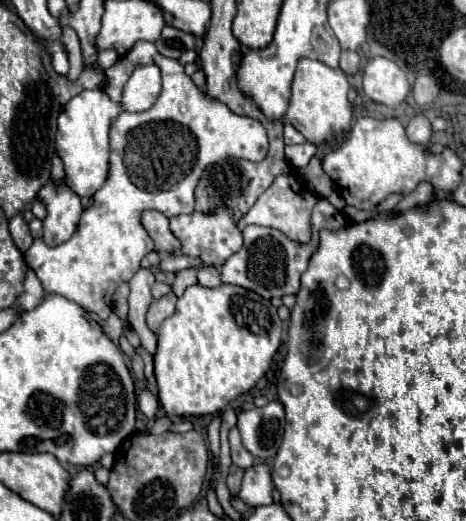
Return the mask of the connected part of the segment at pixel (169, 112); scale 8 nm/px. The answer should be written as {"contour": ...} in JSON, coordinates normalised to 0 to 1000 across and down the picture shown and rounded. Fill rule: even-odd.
{"contour":[[[298,79],[273,106],[264,106],[242,129],[225,132],[230,140],[230,167],[225,179],[238,186],[238,194],[260,194],[264,167],[273,152],[281,148],[281,136],[303,125],[333,121],[345,132],[350,148],[350,171],[341,190],[320,213],[307,217],[273,217],[264,213],[238,240],[238,321],[230,351],[204,370],[204,386],[191,401],[178,405],[170,432],[157,447],[157,455],[131,470],[105,474],[88,455],[71,463],[62,482],[54,486],[54,501],[62,512],[79,524],[79,532],[92,543],[92,555],[101,562],[127,562],[144,570],[148,578],[161,578],[165,585],[182,589],[191,601],[204,601],[208,608],[225,612],[225,601],[238,601],[238,578],[242,562],[255,551],[260,539],[277,539],[294,516],[303,497],[328,482],[328,463],[315,451],[311,436],[303,432],[298,413],[307,405],[333,401],[358,417],[376,417],[384,409],[414,409],[414,363],[436,332],[436,324],[453,313],[466,313],[483,301],[517,301],[534,309],[564,309],[573,298],[573,255],[569,244],[534,225],[513,225],[491,213],[487,202],[448,190],[431,171],[423,171],[410,155],[410,148],[397,144],[393,125],[376,113],[358,113],[341,106],[328,83]]]}

